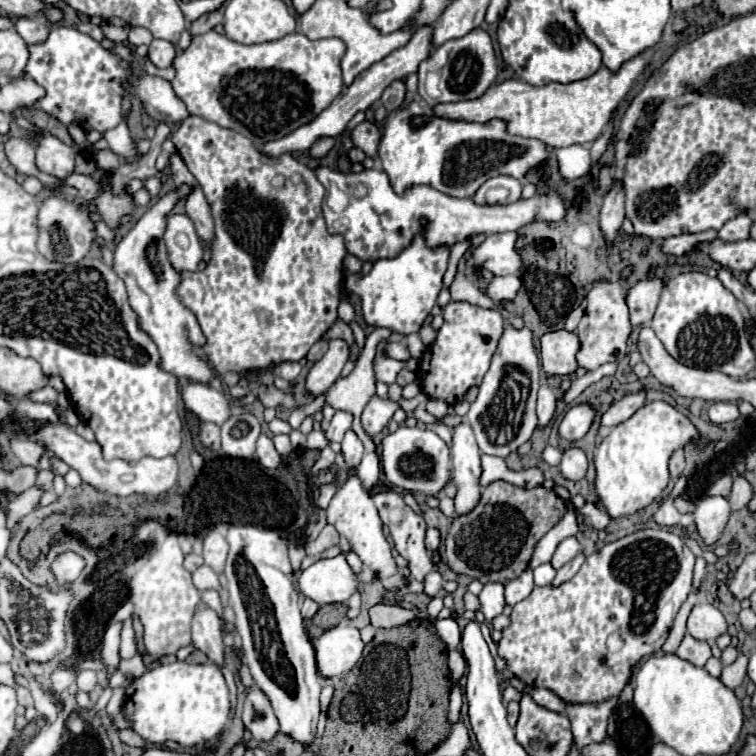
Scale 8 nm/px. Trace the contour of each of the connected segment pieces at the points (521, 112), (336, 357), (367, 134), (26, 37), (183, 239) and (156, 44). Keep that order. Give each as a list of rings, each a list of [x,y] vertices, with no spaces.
[[[654,46],[638,54],[636,58],[624,62],[618,72],[610,72],[606,66],[602,66],[594,76],[582,82],[572,82],[572,84],[552,82],[546,86],[532,86],[522,80],[506,80],[502,84],[490,86],[486,94],[478,100],[438,104],[434,106],[434,114],[442,114],[454,120],[468,120],[468,122],[488,122],[490,118],[502,118],[508,124],[510,134],[518,134],[524,138],[538,138],[546,142],[550,148],[588,144],[602,134],[604,126],[610,122],[620,102],[628,96],[632,84],[644,74],[648,64],[652,62],[656,50],[658,48]]]
[[[330,340],[328,352],[318,362],[314,362],[306,374],[308,396],[318,398],[322,392],[326,392],[332,386],[332,382],[340,376],[348,358],[350,358],[348,344],[344,340]]]
[[[364,120],[352,130],[352,142],[356,148],[364,150],[366,156],[376,158],[378,154],[378,142],[380,142],[380,130],[376,124]]]
[[[18,18],[18,22],[14,26],[16,26],[16,32],[22,36],[22,40],[26,44],[44,42],[46,40],[48,26],[44,22],[38,22],[34,18]]]
[[[170,214],[168,228],[164,232],[168,258],[174,270],[194,272],[202,260],[204,248],[196,234],[192,220],[186,214]]]
[[[152,40],[150,44],[150,60],[156,68],[172,66],[172,60],[176,58],[176,46],[168,40]]]

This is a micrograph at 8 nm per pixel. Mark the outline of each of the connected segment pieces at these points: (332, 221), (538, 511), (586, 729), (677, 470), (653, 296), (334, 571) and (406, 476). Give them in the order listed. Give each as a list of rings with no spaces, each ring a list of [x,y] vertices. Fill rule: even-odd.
[[[328,168],[316,170],[318,180],[326,188],[326,196],[330,196],[330,186],[336,184],[350,196],[350,204],[342,212],[334,212],[326,202],[322,204],[326,226],[330,234],[340,234],[346,240],[348,254],[360,258],[362,262],[376,262],[382,258],[396,258],[404,248],[412,244],[416,234],[422,230],[422,238],[426,240],[428,248],[440,246],[454,246],[456,242],[468,238],[470,234],[498,234],[508,230],[520,230],[530,222],[558,222],[566,218],[566,206],[562,194],[550,190],[546,194],[534,194],[532,198],[520,198],[514,204],[486,204],[480,206],[474,200],[454,198],[434,190],[432,186],[414,186],[406,190],[404,196],[398,196],[384,170],[362,170],[358,174],[344,174],[334,172]],[[426,220],[426,226],[422,226]]]
[[[496,480],[482,490],[480,502],[462,516],[456,516],[444,538],[448,566],[456,574],[486,582],[506,584],[518,578],[530,562],[538,540],[556,526],[566,514],[564,500],[544,486],[530,490],[512,486],[504,480]]]
[[[618,698],[604,700],[600,704],[568,704],[566,716],[572,724],[572,734],[578,748],[590,742],[602,742],[606,738],[606,724]]]
[[[680,448],[672,458],[670,458],[670,476],[676,480],[684,472],[684,450]]]
[[[646,278],[636,282],[628,290],[626,304],[628,304],[632,326],[644,326],[652,320],[662,286],[664,286],[664,278]]]
[[[342,554],[334,558],[322,558],[298,576],[300,592],[316,604],[344,604],[360,588],[358,576],[348,566]]]
[[[400,426],[396,432],[386,434],[380,448],[380,464],[392,486],[402,488],[404,492],[422,494],[424,498],[438,498],[448,484],[448,446],[436,432],[420,426]]]

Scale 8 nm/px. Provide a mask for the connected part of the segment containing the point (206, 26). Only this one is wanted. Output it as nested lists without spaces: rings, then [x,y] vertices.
[[[220,6],[218,10],[214,10],[214,12],[208,12],[208,14],[202,14],[192,26],[190,26],[190,32],[192,32],[192,36],[198,36],[198,34],[204,34],[204,32],[208,32],[208,30],[212,30],[216,24],[222,24],[222,18],[224,18],[224,14],[222,14],[222,10],[224,10],[224,6]]]

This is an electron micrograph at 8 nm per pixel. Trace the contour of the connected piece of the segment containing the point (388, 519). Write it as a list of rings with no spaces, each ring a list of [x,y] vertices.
[[[380,490],[374,494],[374,504],[378,508],[378,514],[382,518],[382,522],[390,528],[390,536],[394,540],[394,546],[398,550],[398,554],[402,558],[406,558],[408,562],[408,570],[410,570],[410,578],[424,582],[426,574],[432,572],[432,560],[430,554],[424,546],[424,536],[426,536],[426,522],[422,516],[418,516],[402,498],[402,494],[398,494],[396,490]]]

